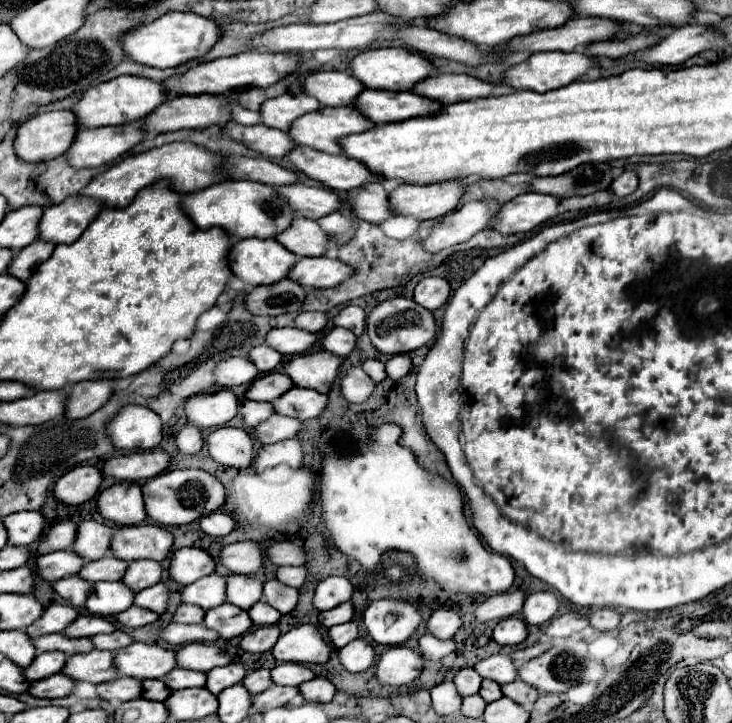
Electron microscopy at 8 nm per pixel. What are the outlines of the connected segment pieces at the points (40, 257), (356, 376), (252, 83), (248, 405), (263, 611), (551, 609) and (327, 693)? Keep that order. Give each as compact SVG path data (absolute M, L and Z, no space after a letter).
M33 241L31 245L27 245L25 249L21 249L11 265L7 267L7 273L21 279L21 281L27 281L31 277L31 273L37 269L37 265L41 265L43 261L47 261L53 253L53 245L45 245L45 241Z
M353 367L341 377L341 393L349 403L363 403L375 389L375 383L361 367Z
M245 51L233 57L221 57L215 61L205 61L199 65L193 65L187 69L183 75L173 77L165 81L165 93L171 95L181 95L181 93L195 93L195 95L221 95L227 91L237 91L237 89L249 89L249 87L269 87L275 81L283 79L285 75L297 71L297 57L291 53L257 53L257 51Z
M243 401L241 403L241 417L245 427L253 429L257 427L261 421L265 421L271 415L273 407L271 403L257 403L257 401Z
M263 601L255 603L255 605L247 611L247 615L249 615L249 619L253 621L255 627L273 625L273 623L277 623L279 617L281 617L281 613L277 613L277 609L273 609L271 605L267 605L267 603L263 603Z
M533 593L525 599L523 605L523 617L527 625L543 625L547 621L553 619L553 615L557 613L559 601L553 593Z
M315 677L311 681L305 681L299 685L299 693L305 697L305 701L313 701L313 703L329 703L337 689L331 681L323 679L323 677Z

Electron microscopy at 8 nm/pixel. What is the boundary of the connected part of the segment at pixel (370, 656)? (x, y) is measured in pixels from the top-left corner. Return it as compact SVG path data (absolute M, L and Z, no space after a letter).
M353 639L353 641L349 641L345 647L341 647L337 651L337 657L339 657L341 665L347 671L361 673L361 671L367 671L373 665L375 649L363 639Z

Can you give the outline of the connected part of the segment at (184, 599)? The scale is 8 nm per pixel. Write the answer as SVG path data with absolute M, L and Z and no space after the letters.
M213 573L181 589L181 603L211 609L225 603L225 577Z

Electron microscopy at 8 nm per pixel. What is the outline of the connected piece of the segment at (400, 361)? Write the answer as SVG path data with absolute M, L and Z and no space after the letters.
M393 355L385 363L385 371L389 379L401 379L411 371L411 357L409 355Z

